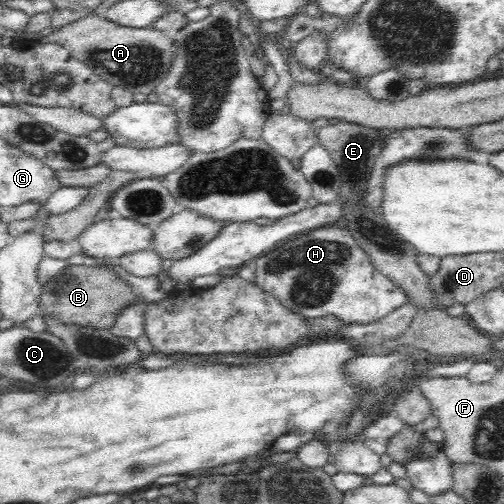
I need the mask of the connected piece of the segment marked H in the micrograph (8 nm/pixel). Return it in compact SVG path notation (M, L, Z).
M342 225L317 228L271 250L256 260L255 283L270 293L284 308L305 318L336 316L345 324L374 322L407 302L406 293L390 279L378 273L370 257L360 248L352 233Z

